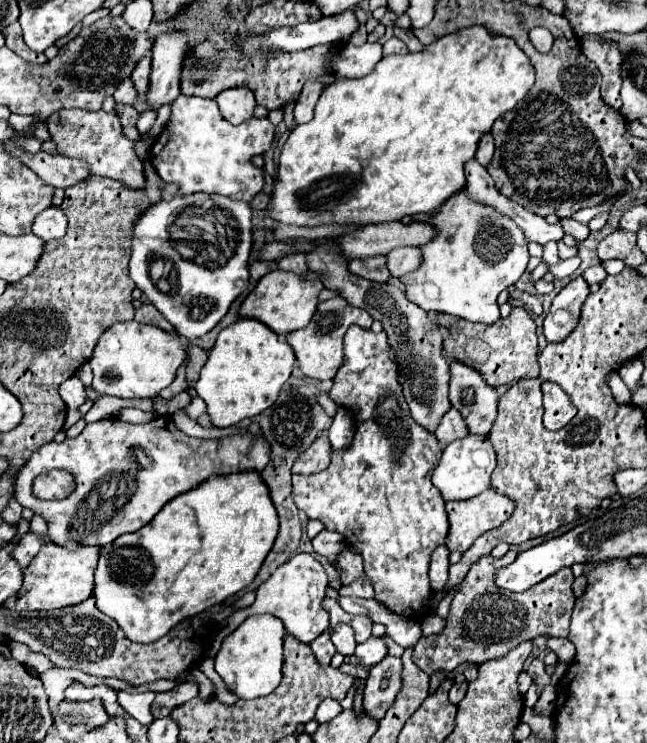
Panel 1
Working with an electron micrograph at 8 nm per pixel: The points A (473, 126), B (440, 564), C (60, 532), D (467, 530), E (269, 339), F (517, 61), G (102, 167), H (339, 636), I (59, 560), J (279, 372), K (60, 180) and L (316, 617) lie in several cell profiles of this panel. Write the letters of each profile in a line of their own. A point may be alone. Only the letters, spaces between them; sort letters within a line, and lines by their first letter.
A F
B
C
D
E J
G
H
I
K
L

